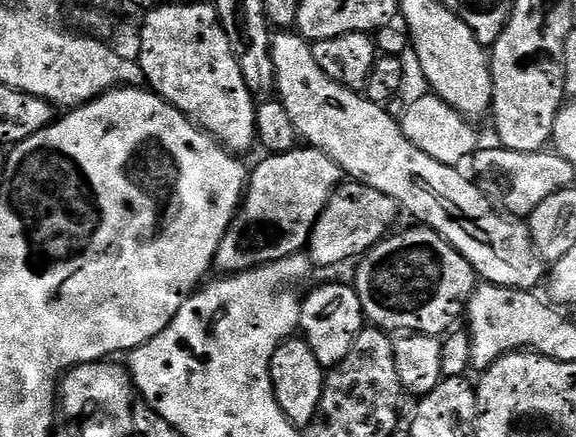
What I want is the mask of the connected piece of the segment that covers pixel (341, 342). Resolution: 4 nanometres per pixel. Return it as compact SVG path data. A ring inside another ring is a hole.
M352 283L321 284L309 297L301 300L300 335L311 346L315 358L326 370L334 368L343 358L347 358L347 350L351 350L351 342L366 327L365 311L359 302L359 294Z

